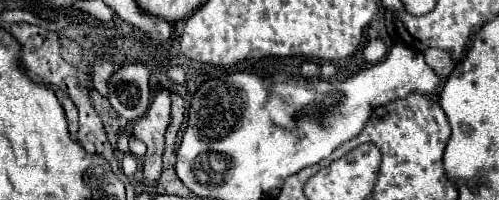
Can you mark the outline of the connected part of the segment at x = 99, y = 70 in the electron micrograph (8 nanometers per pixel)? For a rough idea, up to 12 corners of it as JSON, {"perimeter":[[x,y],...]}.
{"perimeter":[[93,61],[93,87],[107,99],[109,81],[119,65]]}

